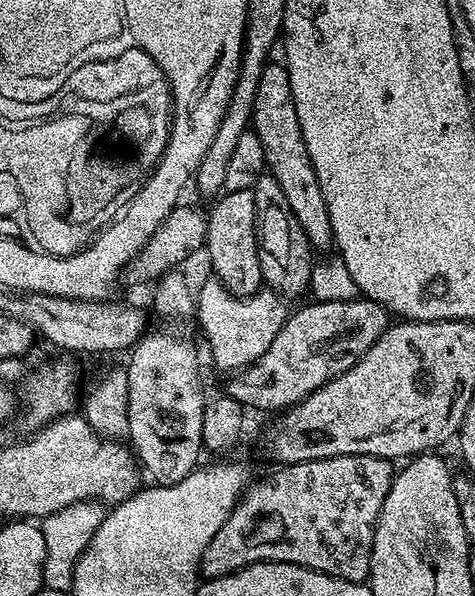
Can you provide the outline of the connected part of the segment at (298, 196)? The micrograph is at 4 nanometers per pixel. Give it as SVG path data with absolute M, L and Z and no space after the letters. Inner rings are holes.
M269 62L264 65L262 78L258 78L258 94L254 94L254 110L250 121L251 131L258 134L262 141L264 162L267 175L275 178L278 186L286 193L290 202L290 210L294 210L294 218L298 218L298 226L306 234L309 244L313 249L333 247L332 227L330 226L330 214L326 210L326 198L322 198L322 186L318 186L318 174L314 174L314 166L310 162L310 154L306 150L306 142L302 138L302 126L298 126L298 110L294 110L294 94L290 90L290 74L283 63Z

